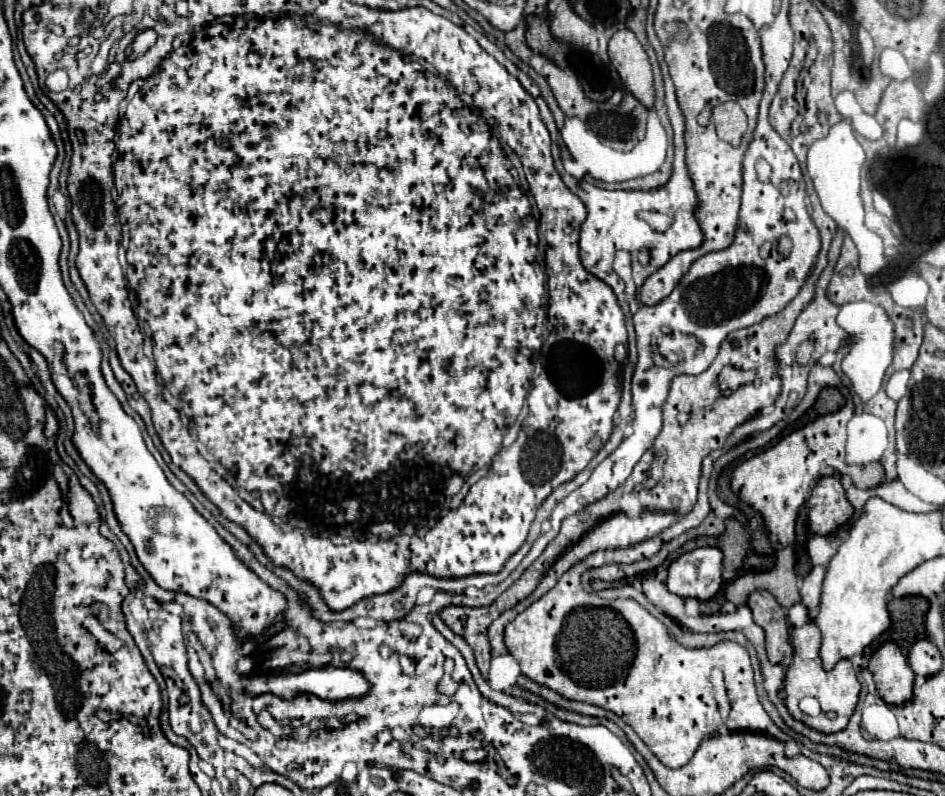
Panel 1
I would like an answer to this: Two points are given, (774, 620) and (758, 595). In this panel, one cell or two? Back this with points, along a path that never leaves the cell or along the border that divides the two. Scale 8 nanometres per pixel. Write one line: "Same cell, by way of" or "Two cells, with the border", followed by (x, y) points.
Same cell, by way of (768, 609)

